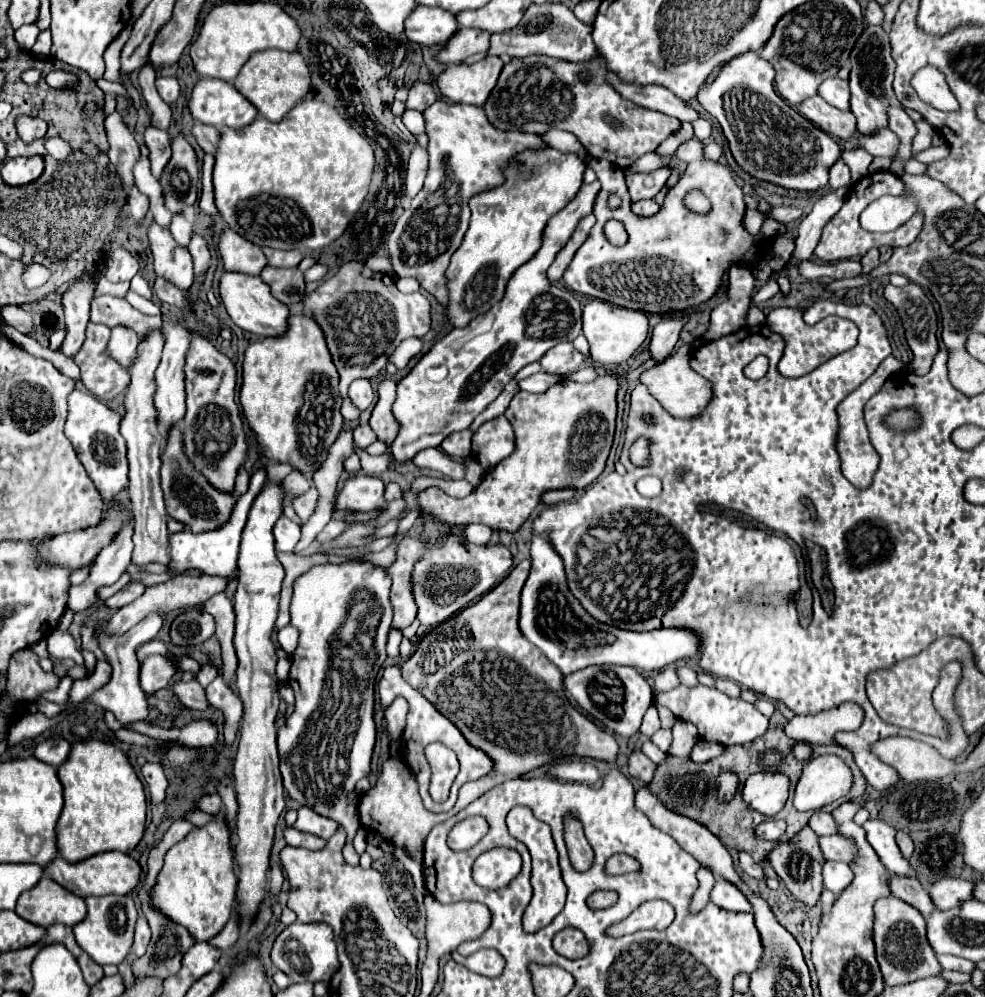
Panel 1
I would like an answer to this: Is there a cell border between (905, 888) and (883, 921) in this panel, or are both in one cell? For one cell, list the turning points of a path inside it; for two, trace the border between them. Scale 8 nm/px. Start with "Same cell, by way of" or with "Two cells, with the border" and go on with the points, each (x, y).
Two cells, with the border (891, 896), (897, 897), (898, 899), (901, 899), (902, 901), (909, 903), (913, 908), (918, 909), (918, 911), (920, 911), (920, 913), (925, 918)

